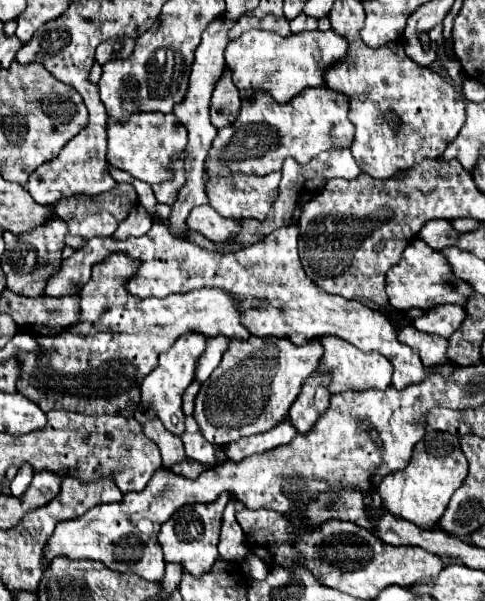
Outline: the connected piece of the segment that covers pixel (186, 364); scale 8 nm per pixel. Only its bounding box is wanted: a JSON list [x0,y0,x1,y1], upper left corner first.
[134,333,207,435]

